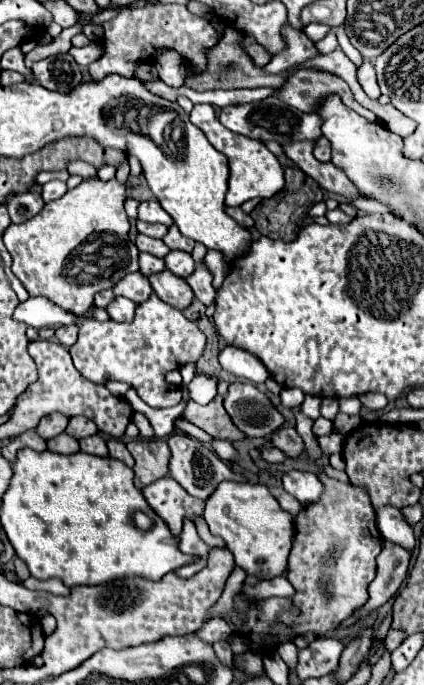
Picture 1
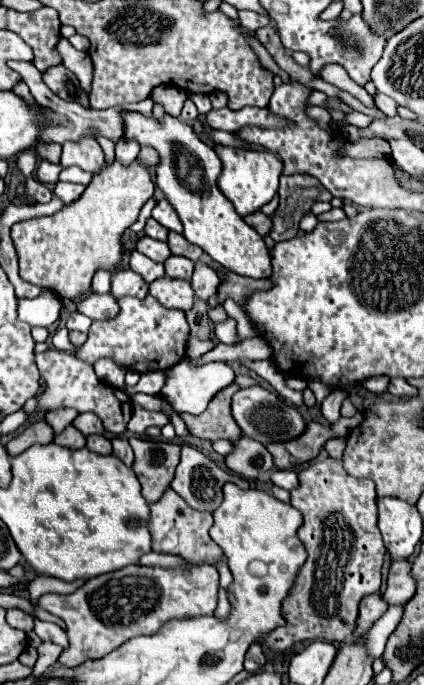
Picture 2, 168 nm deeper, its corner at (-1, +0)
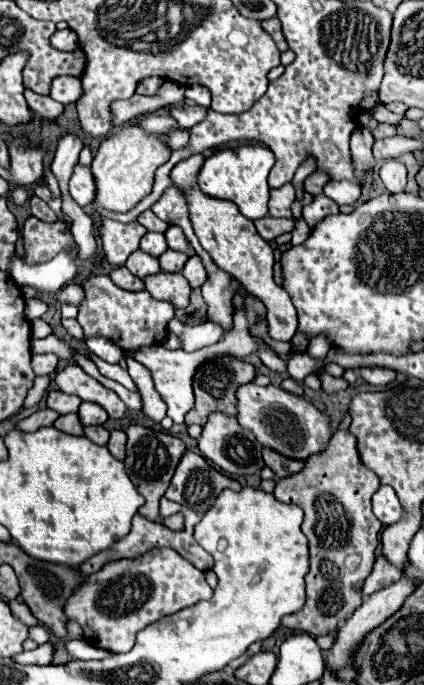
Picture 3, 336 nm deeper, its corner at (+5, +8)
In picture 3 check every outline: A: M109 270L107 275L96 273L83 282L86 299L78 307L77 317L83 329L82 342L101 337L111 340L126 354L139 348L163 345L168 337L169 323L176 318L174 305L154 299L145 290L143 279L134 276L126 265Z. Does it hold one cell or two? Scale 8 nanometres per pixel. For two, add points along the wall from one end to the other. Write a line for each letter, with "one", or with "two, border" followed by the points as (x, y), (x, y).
A: two, border (107, 274), (113, 283), (123, 289), (133, 291), (144, 289)

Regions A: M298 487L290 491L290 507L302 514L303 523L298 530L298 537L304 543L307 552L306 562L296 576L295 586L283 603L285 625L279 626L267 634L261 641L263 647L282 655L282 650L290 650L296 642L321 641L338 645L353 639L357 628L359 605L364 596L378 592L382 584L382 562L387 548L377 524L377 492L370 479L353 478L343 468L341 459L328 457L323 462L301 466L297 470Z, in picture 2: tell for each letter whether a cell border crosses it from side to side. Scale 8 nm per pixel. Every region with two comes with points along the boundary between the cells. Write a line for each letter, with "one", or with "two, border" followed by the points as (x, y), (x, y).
A: one

